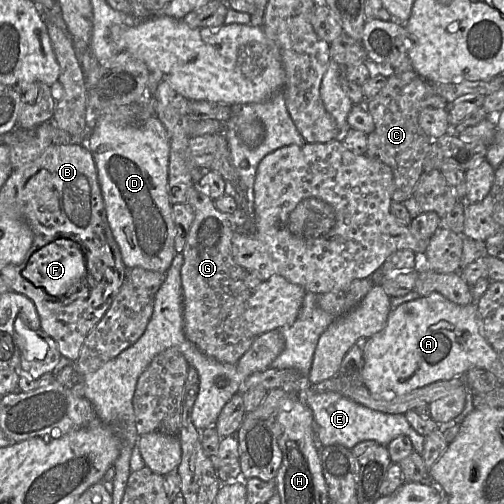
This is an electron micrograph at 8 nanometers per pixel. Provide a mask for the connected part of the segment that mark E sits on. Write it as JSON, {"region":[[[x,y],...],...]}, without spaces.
{"region":[[[298,392],[299,399],[305,401],[319,426],[319,438],[323,446],[339,444],[352,449],[357,443],[373,440],[378,445],[387,446],[400,435],[409,437],[414,451],[422,455],[425,436],[417,433],[403,414],[388,414],[358,404],[336,392]]]}

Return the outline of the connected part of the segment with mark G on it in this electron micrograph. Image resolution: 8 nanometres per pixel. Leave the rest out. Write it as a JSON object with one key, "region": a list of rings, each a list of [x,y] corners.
{"region":[[[198,181],[188,190],[187,203],[193,209],[194,219],[182,252],[181,284],[184,334],[204,354],[221,362],[236,364],[256,338],[248,330],[244,316],[248,299],[254,290],[247,288],[244,281],[246,270],[234,261],[232,255],[232,236],[236,232],[236,228],[231,223],[231,215],[216,208],[214,200],[202,191]]]}

